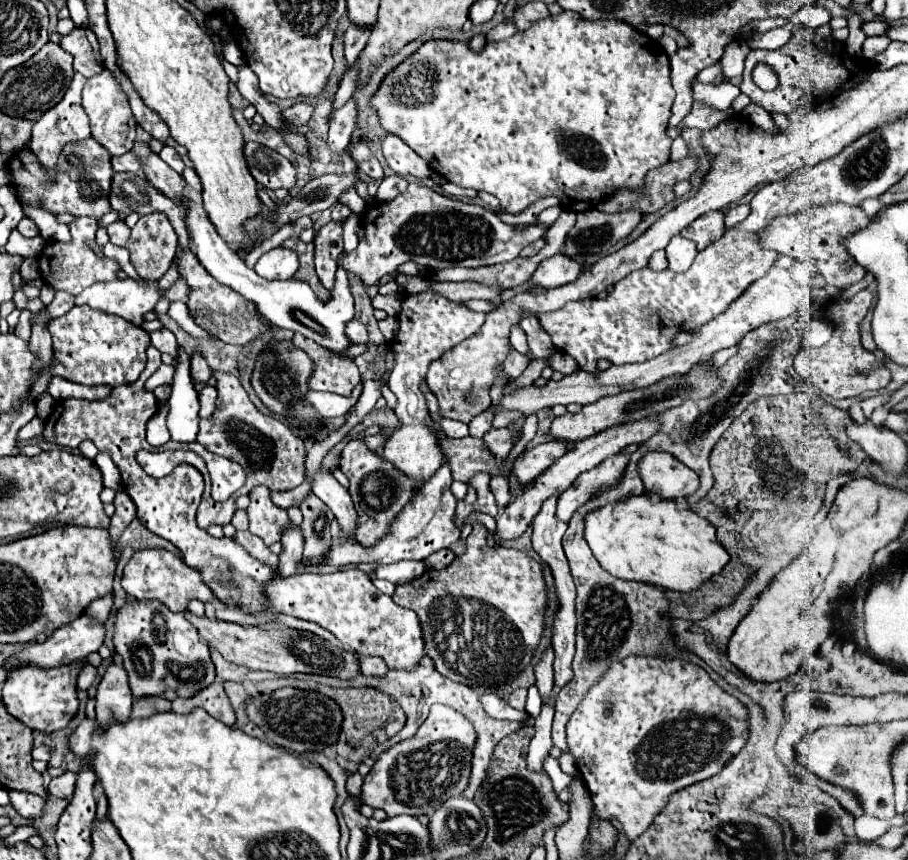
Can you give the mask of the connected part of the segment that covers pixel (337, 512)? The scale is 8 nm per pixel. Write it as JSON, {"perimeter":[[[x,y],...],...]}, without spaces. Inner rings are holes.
{"perimeter":[[[317,471],[313,477],[313,493],[333,511],[333,515],[341,527],[339,539],[355,541],[353,531],[357,527],[357,511],[353,507],[349,491],[343,489],[331,473]]]}

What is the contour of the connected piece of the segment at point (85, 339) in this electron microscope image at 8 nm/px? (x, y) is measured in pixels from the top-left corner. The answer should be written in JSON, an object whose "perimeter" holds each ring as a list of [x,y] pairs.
{"perimeter":[[[73,307],[69,313],[49,323],[49,333],[53,335],[53,347],[55,347],[55,359],[57,359],[57,363],[51,367],[51,373],[57,377],[63,377],[81,385],[117,387],[117,385],[133,383],[145,369],[145,363],[147,363],[145,349],[151,343],[149,333],[115,315],[105,315],[103,311],[95,311],[89,307]]]}

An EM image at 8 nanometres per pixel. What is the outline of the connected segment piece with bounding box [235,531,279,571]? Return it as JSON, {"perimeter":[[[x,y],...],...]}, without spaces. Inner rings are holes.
{"perimeter":[[[237,531],[235,541],[241,543],[253,557],[259,557],[263,563],[269,563],[269,565],[277,571],[277,565],[279,565],[277,555],[273,555],[273,553],[269,551],[269,547],[267,547],[257,535],[253,535],[251,531]]]}

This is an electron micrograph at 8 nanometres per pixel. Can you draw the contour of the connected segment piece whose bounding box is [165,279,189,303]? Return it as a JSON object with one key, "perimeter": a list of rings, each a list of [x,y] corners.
{"perimeter":[[[179,279],[165,295],[167,295],[169,301],[183,301],[183,303],[185,303],[185,301],[187,301],[187,291],[189,291],[187,285],[183,283],[183,279]]]}

